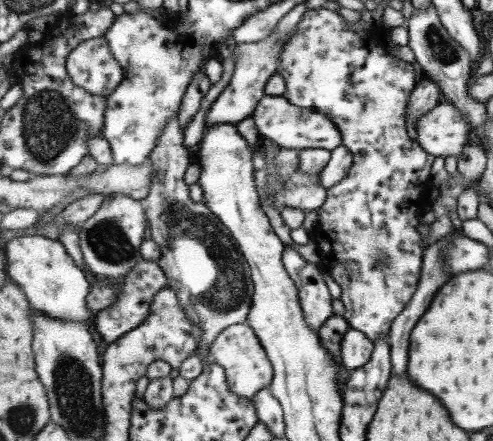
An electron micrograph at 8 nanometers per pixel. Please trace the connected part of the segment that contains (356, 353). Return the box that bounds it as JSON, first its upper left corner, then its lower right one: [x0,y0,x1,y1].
[342,328,375,371]

